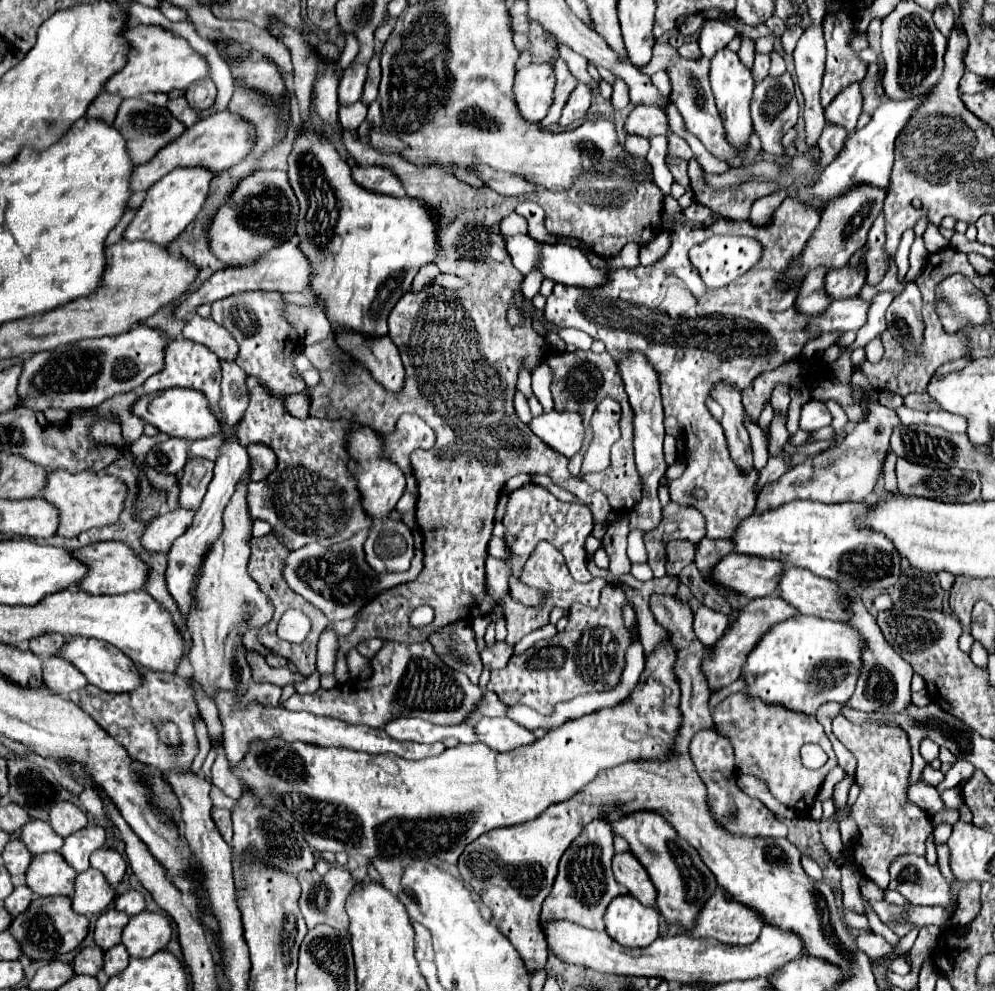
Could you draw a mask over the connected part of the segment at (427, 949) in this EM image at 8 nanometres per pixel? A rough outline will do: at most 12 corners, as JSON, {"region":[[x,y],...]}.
{"region":[[425,926],[415,928],[415,958],[433,960],[431,938]]}

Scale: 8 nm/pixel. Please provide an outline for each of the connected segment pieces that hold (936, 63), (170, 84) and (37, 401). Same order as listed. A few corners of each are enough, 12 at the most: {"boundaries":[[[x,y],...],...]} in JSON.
{"boundaries":[[[933,14],[883,18],[883,86],[893,100],[931,90],[947,40]],[[163,26],[125,30],[129,60],[105,88],[121,98],[187,90],[209,64]],[[137,324],[33,354],[31,410],[97,408],[163,370],[167,334]]]}

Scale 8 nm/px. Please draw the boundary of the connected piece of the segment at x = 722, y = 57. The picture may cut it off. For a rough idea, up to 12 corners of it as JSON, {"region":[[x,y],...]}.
{"region":[[723,48],[711,58],[713,96],[729,144],[747,146],[753,78]]}

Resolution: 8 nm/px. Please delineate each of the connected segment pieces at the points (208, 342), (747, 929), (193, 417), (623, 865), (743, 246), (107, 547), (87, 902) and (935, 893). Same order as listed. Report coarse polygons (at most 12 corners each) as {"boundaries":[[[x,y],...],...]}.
{"boundaries":[[[195,314],[187,340],[207,346],[219,360],[235,362],[239,346],[229,330]],[[717,892],[691,934],[725,944],[751,944],[765,918]],[[199,390],[145,394],[133,412],[175,438],[221,430]],[[631,852],[613,856],[613,874],[639,902],[655,906],[649,874]],[[711,236],[689,250],[711,288],[725,286],[761,256],[745,236]],[[125,542],[75,550],[87,594],[143,590],[149,564]],[[99,870],[75,878],[71,908],[93,916],[113,900],[115,890]],[[905,854],[891,862],[891,890],[911,904],[957,902],[939,864]]]}

